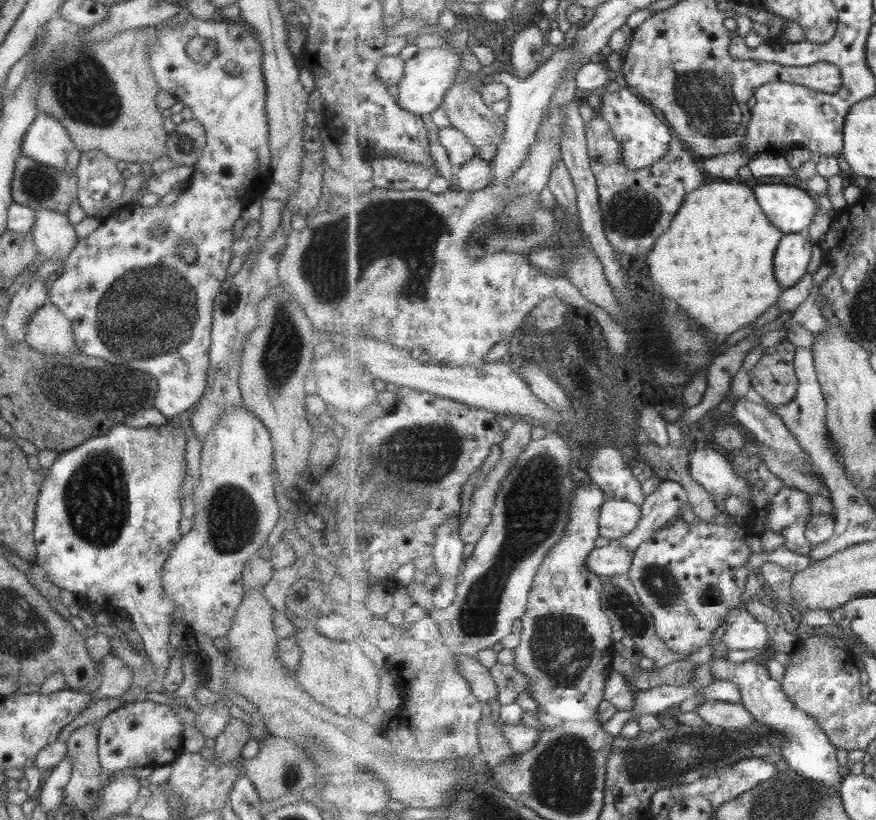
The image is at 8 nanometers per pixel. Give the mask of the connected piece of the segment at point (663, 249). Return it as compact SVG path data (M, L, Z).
M736 180L704 184L700 190L688 195L688 204L680 210L676 224L672 224L664 238L656 242L656 248L648 256L652 278L662 286L664 296L680 302L696 322L720 334L719 341L727 340L730 334L762 318L777 304L786 289L776 278L776 252L787 234L770 222L752 184L732 182Z

